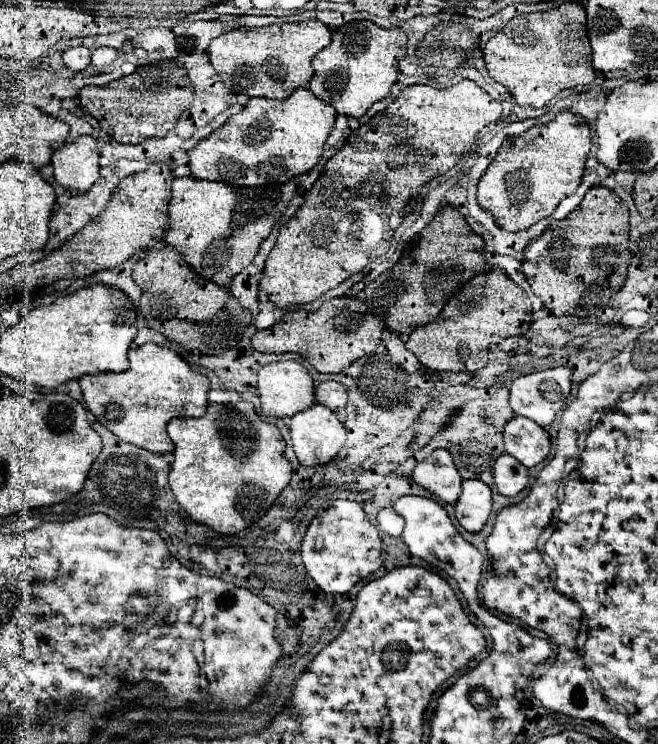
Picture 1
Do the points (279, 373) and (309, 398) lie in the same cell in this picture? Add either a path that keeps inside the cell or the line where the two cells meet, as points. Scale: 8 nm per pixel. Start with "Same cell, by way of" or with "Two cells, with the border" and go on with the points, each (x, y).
Same cell, by way of (294, 385)

